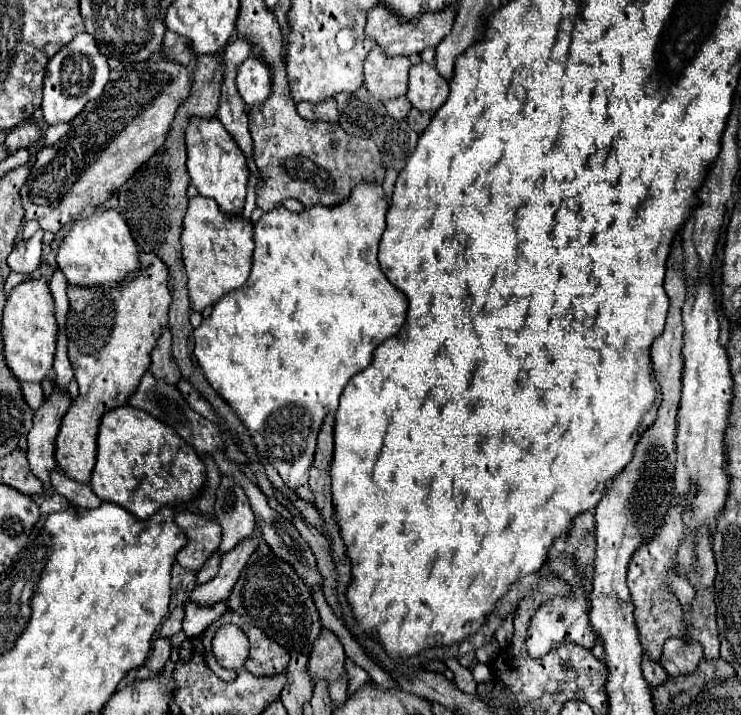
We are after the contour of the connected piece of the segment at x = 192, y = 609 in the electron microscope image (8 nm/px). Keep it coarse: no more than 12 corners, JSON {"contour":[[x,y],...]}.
{"contour":[[224,602],[212,608],[190,606],[182,630],[188,638],[202,634],[228,610]]}

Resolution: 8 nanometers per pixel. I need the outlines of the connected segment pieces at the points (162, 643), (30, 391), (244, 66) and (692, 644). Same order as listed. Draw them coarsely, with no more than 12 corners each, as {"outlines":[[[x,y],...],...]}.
{"outlines":[[[170,638],[154,640],[138,678],[150,678],[166,666],[172,654]],[[22,382],[22,392],[32,410],[38,410],[44,390],[38,382]],[[248,56],[238,66],[236,88],[246,108],[270,96],[270,68]],[[670,638],[660,664],[670,678],[694,672],[702,658],[696,640]]]}

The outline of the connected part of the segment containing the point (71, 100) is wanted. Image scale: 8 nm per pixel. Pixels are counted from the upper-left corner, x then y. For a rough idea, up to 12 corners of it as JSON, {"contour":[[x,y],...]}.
{"contour":[[78,34],[46,66],[42,112],[70,122],[108,82],[96,38]]}

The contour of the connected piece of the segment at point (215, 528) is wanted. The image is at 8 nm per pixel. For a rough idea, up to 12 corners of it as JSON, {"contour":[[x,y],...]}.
{"contour":[[180,512],[176,524],[188,544],[176,562],[200,570],[218,548],[216,518]]}

